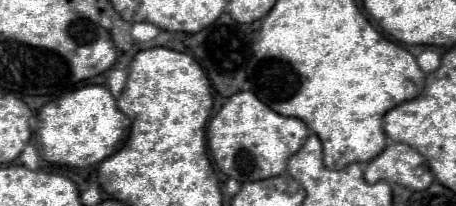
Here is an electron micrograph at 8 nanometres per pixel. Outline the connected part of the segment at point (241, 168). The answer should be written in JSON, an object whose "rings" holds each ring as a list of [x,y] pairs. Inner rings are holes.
{"rings":[[[236,92],[208,124],[208,148],[216,167],[238,182],[254,182],[278,176],[286,162],[308,138],[308,128],[300,118],[288,118],[270,110],[252,92]]]}

